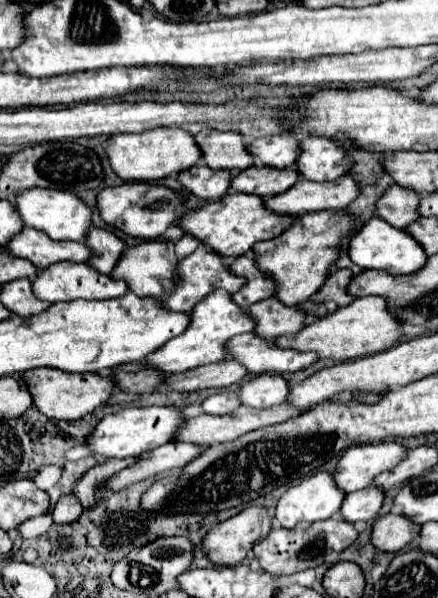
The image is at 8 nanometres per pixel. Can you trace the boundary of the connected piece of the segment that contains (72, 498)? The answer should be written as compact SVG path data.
M68 493L68 495L62 495L54 505L52 517L54 521L62 521L62 525L70 525L78 521L82 511L84 511L84 505L80 503L80 499L74 493Z

